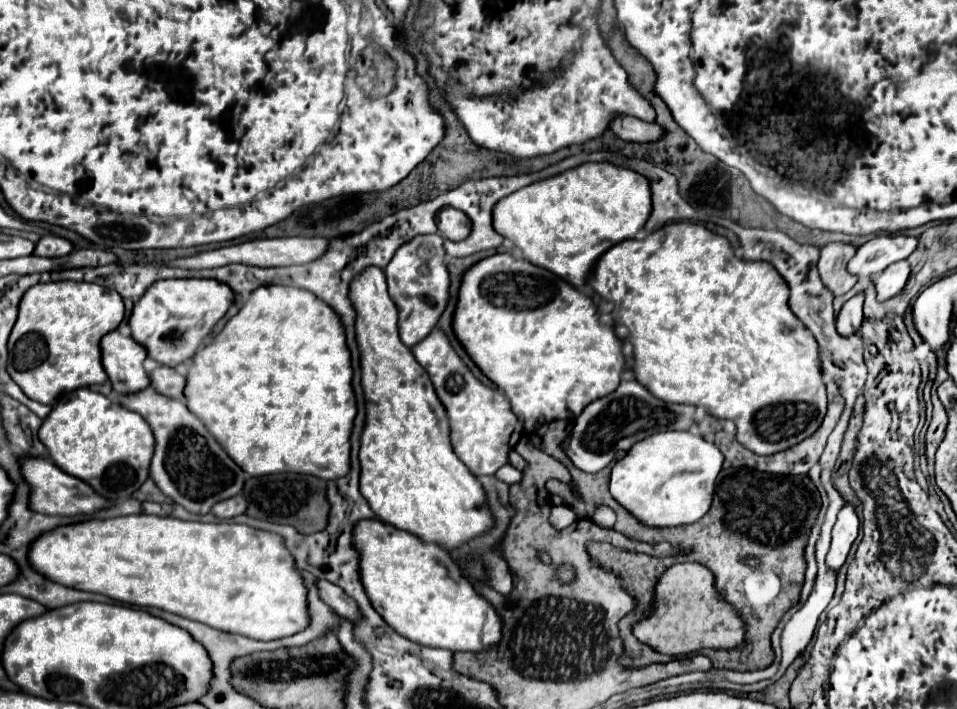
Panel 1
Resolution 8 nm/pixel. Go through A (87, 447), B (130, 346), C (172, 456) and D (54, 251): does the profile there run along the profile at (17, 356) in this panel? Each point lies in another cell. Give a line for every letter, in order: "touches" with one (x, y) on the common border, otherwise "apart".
A: touches (68, 390)
B: touches (100, 352)
C: apart
D: apart

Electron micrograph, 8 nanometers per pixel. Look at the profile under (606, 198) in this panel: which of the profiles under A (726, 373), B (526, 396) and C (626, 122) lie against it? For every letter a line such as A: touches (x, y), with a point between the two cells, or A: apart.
A: touches (603, 253)
B: touches (554, 273)
C: apart

